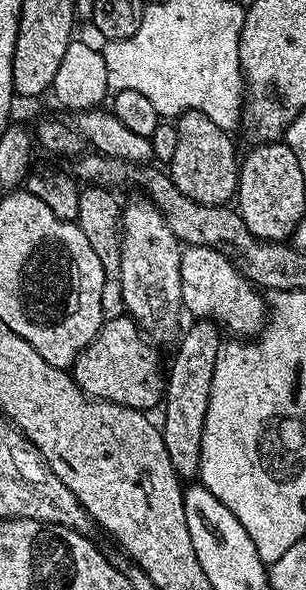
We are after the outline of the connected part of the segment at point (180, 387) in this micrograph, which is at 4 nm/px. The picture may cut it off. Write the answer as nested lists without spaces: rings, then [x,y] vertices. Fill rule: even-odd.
[[[194,320],[191,323],[187,330],[185,327],[181,331],[173,347],[174,359],[170,366],[168,362],[168,373],[164,378],[166,411],[162,414],[162,422],[160,421],[164,448],[168,448],[168,460],[172,460],[172,468],[182,480],[193,479],[200,468],[200,444],[204,436],[204,420],[208,416],[212,372],[216,372],[216,360],[224,341],[217,322]]]

